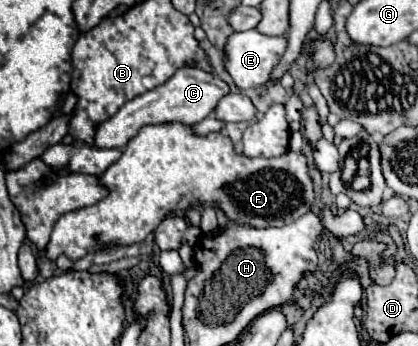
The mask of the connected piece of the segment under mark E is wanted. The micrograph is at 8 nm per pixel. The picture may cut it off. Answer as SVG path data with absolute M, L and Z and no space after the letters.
M258 30L236 32L228 38L228 44L226 44L226 70L234 78L234 84L242 90L266 84L270 80L272 70L278 66L286 46L288 46L286 36L266 36L266 34L260 34Z

